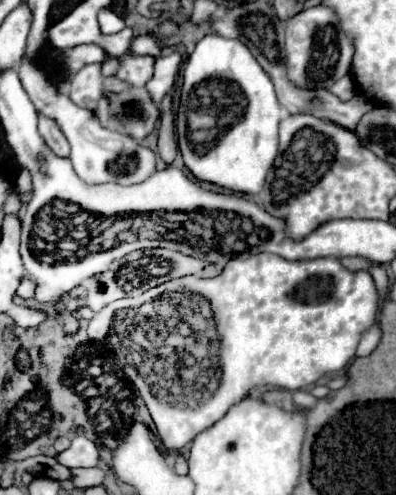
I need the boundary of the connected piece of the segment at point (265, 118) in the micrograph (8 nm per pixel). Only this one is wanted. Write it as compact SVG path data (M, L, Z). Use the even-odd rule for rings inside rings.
M207 35L195 45L183 71L177 133L179 133L179 149L183 153L183 161L197 179L239 193L251 193L251 195L259 193L265 183L265 175L277 157L277 141L279 141L277 133L279 133L281 115L283 111L281 105L277 103L273 83L265 75L257 59L253 59L253 53L249 51L249 47L245 47L245 43L241 43L239 39L225 39L221 35ZM211 79L215 79L215 87L213 87L215 97L227 97L227 101L239 101L241 115L237 123L221 129L215 141L207 143L205 153L197 153L193 151L187 139L187 117L185 117L187 101L193 89L197 89L199 85L207 81L213 85Z

